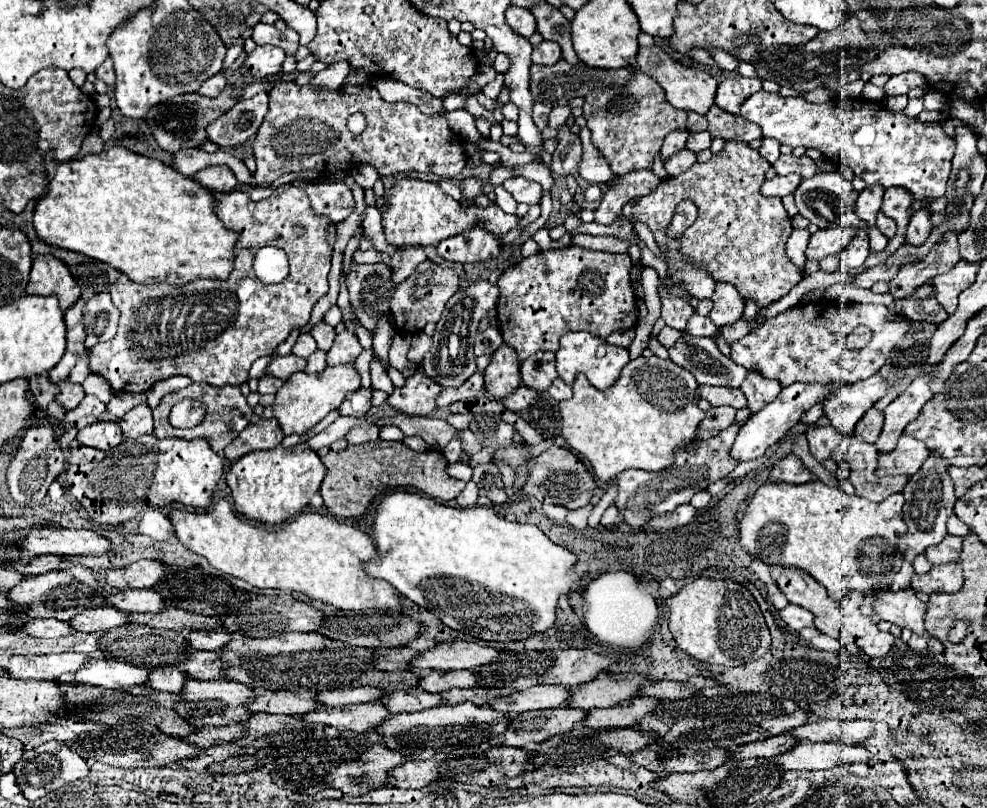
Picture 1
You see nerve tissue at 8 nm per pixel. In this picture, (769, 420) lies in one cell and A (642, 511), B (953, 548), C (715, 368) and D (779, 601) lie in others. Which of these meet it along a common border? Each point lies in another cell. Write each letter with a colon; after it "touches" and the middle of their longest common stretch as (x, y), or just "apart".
A: touches (731, 446)
B: apart
C: apart
D: apart

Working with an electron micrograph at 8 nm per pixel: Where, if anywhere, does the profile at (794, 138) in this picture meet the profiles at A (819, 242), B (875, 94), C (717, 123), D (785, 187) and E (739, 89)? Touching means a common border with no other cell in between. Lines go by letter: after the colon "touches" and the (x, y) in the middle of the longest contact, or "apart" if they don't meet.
A: apart
B: touches (870, 101)
C: touches (753, 123)
D: apart
E: touches (747, 99)

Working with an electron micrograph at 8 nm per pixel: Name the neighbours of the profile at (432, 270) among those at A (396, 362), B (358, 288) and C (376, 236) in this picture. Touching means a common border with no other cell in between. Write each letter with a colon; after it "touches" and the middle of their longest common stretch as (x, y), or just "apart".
A: touches (403, 334)
B: touches (391, 299)
C: apart

